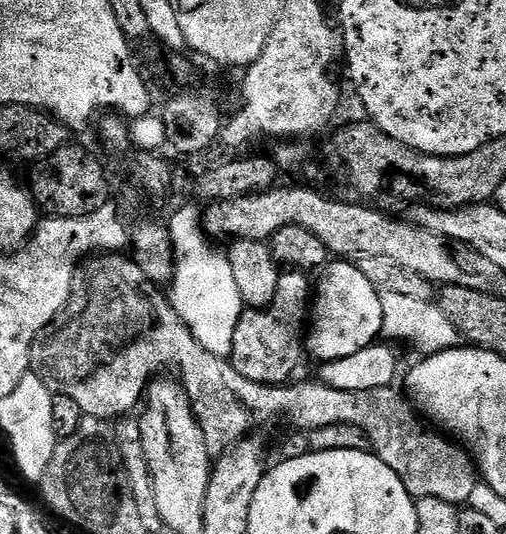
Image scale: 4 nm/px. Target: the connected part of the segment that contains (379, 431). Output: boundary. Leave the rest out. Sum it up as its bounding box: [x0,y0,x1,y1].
[30,252,479,507]

